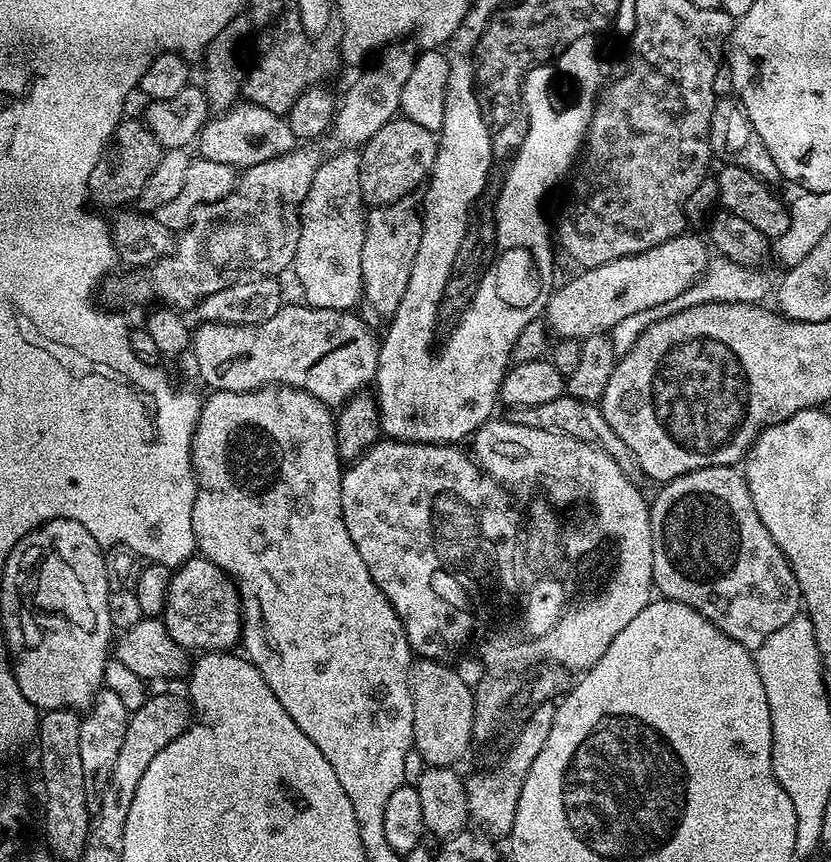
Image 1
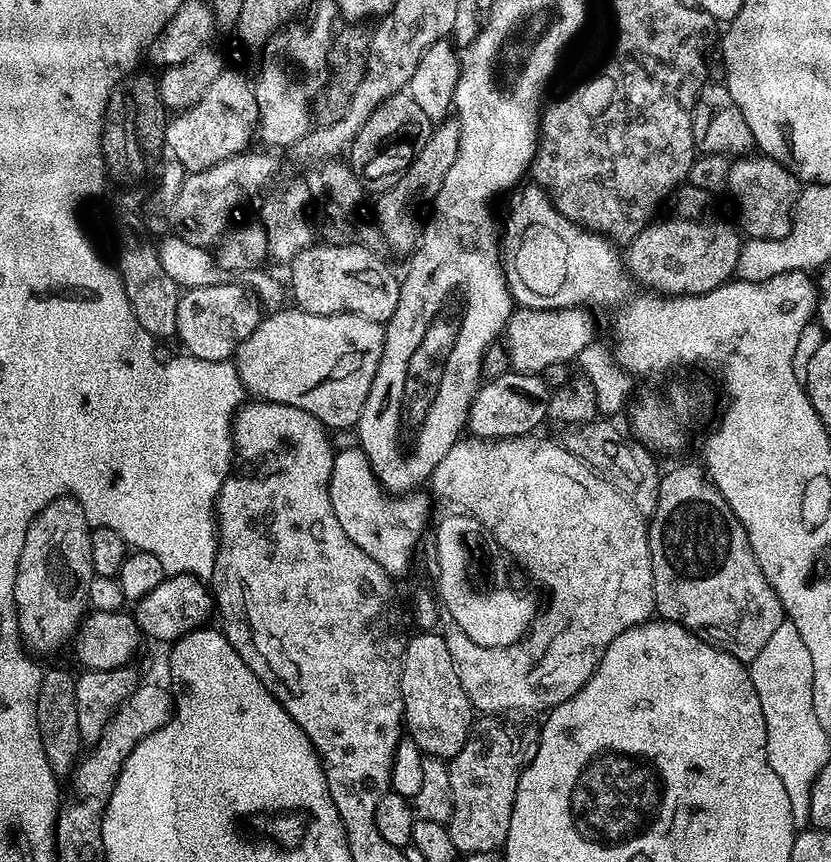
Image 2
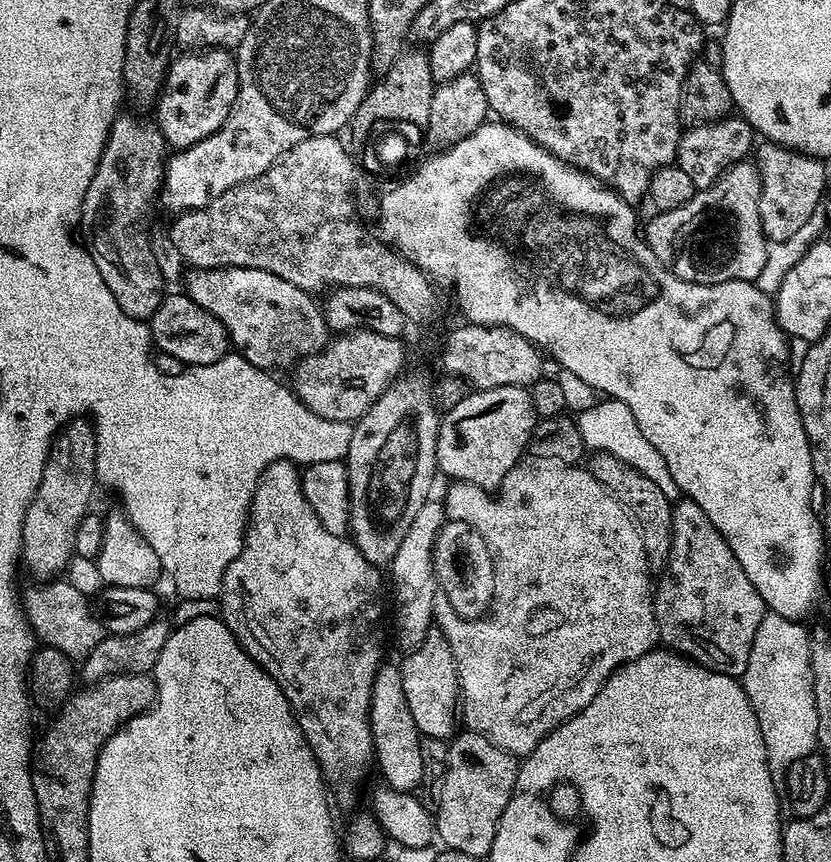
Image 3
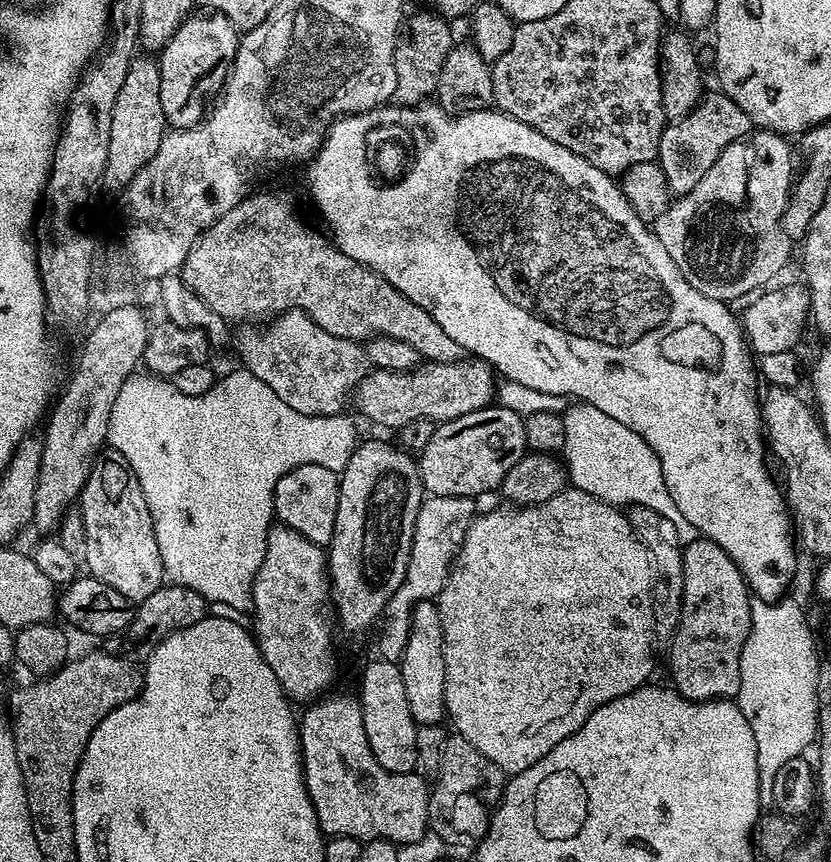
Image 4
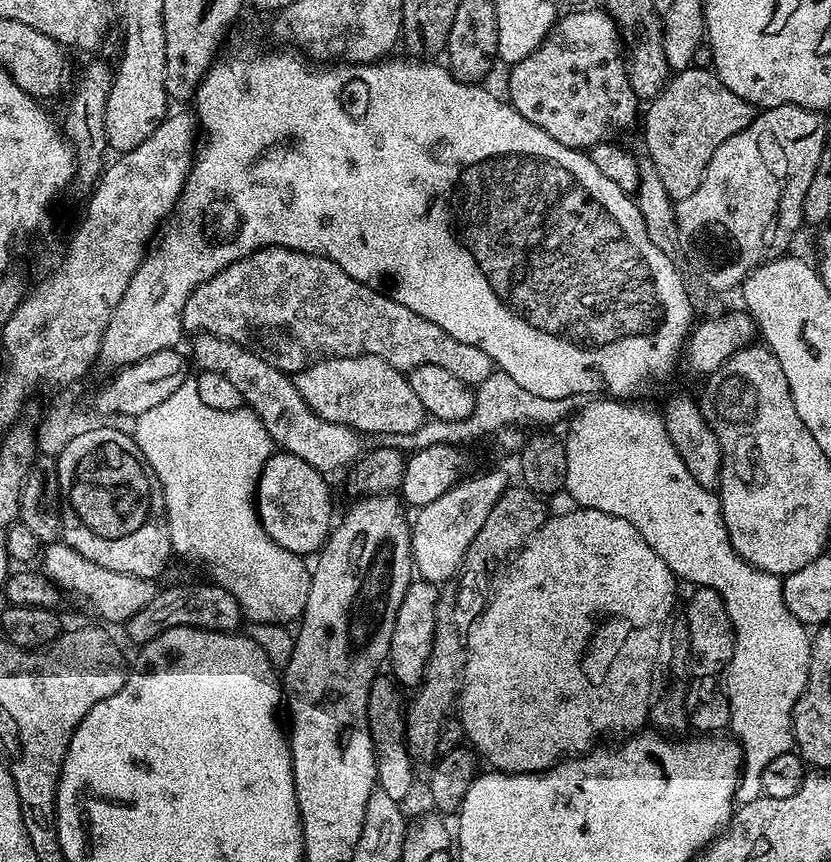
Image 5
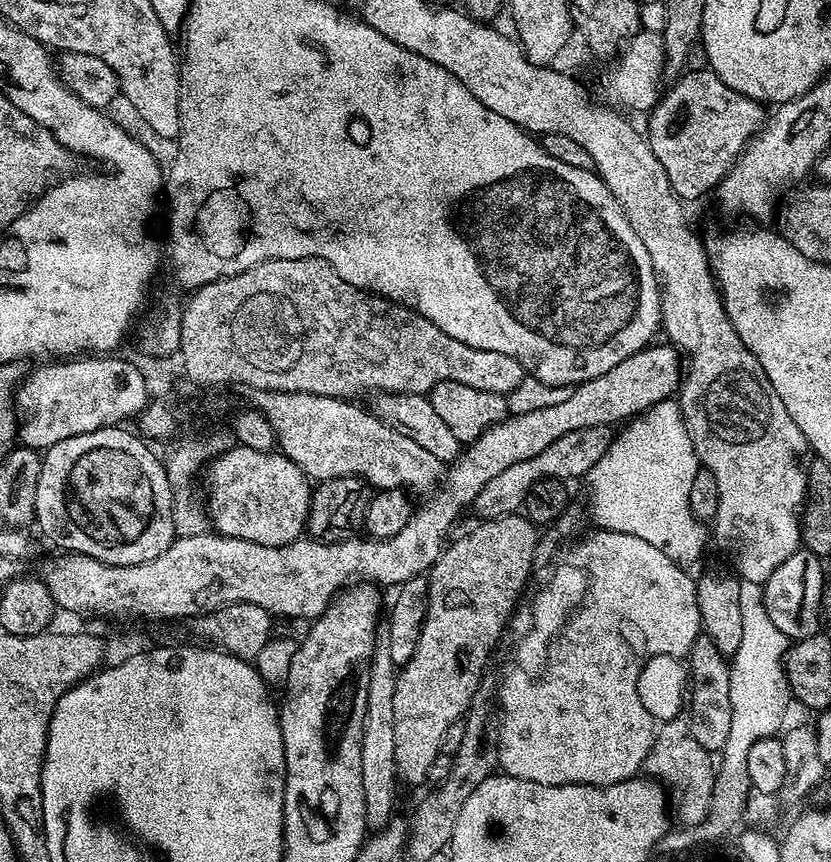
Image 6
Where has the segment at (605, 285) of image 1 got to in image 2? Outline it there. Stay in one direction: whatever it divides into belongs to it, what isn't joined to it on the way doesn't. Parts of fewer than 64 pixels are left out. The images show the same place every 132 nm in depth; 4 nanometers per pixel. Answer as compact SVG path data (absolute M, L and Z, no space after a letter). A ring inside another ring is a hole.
M663 218L657 219L651 224L641 230L640 233L634 237L631 244L627 245L626 248L626 268L630 273L633 281L639 282L640 280L645 289L655 290L660 294L667 294L669 296L701 296L706 294L710 290L714 290L718 286L728 283L729 280L733 279L737 275L737 268L739 266L739 254L742 247L742 236L739 231L731 223L723 224L720 220L704 220L704 219L695 219L695 220L685 220L683 218L675 218L676 220L663 220ZM517 307L508 323L504 325L502 345L508 355L511 371L542 374L546 366L554 366L554 362L568 364L575 361L579 352L594 340L597 335L596 324L592 321L593 313L587 307L579 308L521 308Z

